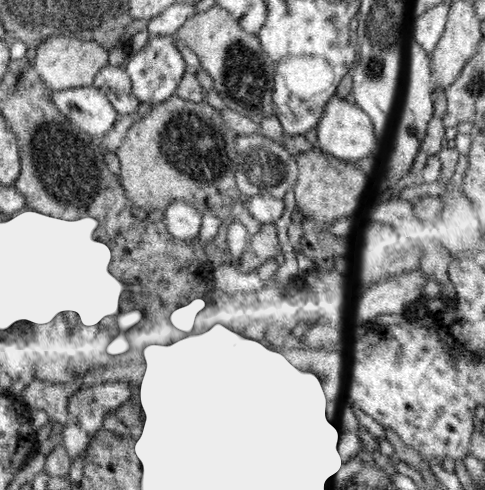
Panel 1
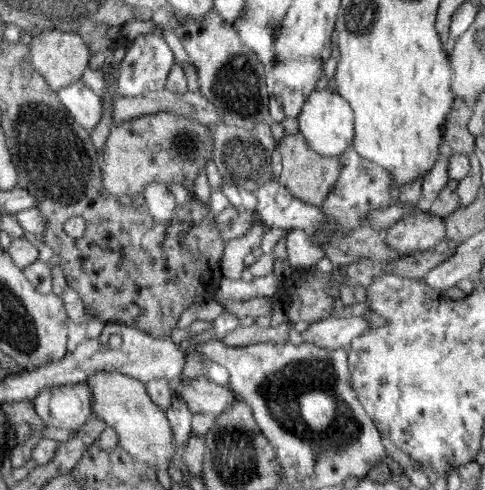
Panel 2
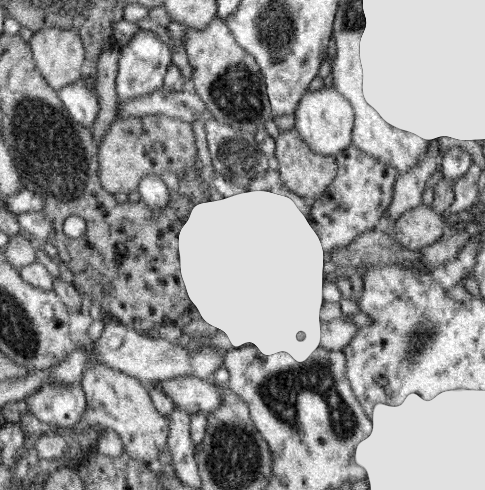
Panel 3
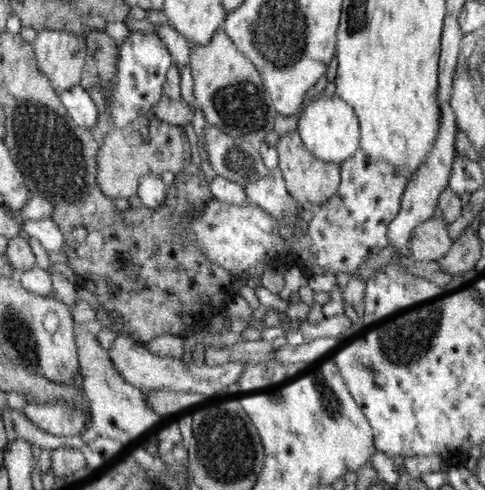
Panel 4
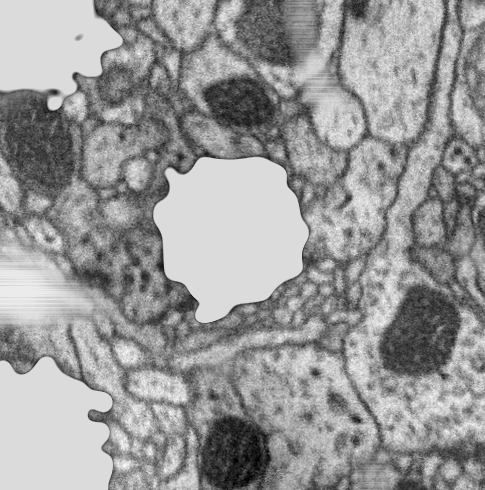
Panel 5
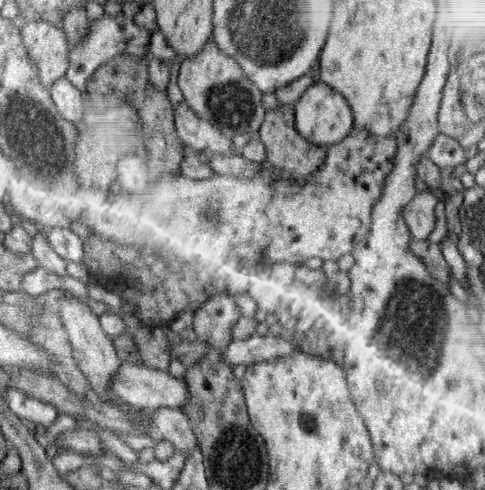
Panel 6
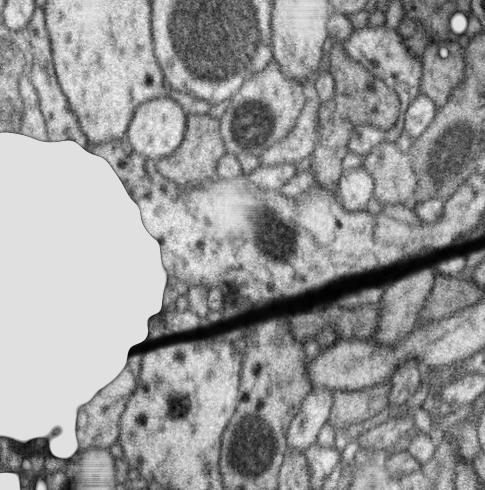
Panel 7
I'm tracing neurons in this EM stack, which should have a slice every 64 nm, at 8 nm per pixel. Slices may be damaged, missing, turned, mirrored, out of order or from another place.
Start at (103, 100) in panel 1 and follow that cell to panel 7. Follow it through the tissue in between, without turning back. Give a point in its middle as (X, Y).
(418, 114)

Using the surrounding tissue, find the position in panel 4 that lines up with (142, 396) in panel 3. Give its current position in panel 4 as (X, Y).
(152, 412)

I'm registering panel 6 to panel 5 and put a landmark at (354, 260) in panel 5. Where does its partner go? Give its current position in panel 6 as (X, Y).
(340, 257)

